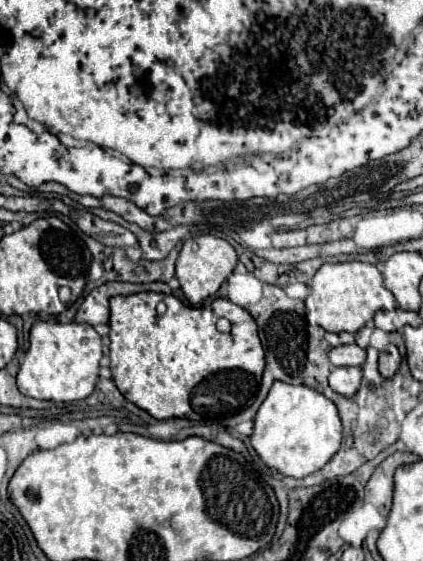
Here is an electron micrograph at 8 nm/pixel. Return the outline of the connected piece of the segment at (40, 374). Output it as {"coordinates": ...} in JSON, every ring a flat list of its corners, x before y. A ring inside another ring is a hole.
{"coordinates":[[37,321,31,327,29,351,17,373,17,387,23,395,49,401,81,401,95,389,101,361,101,337,87,323]]}

